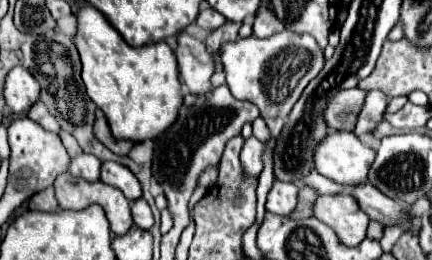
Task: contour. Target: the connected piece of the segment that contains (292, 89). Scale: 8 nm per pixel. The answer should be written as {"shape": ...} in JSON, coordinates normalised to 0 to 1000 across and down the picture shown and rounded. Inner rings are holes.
{"shape":[[[650,119],[627,142],[600,150],[590,135],[516,165],[507,188],[525,327],[544,381],[581,388],[600,412],[604,450],[664,450],[697,373],[701,342],[748,265],[748,196],[720,135]]]}

